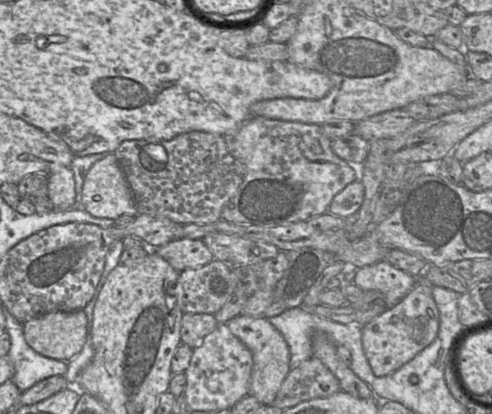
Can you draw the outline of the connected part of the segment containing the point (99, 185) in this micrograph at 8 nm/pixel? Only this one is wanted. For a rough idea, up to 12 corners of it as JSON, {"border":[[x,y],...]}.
{"border":[[114,153],[91,166],[78,206],[97,218],[138,215]]}

